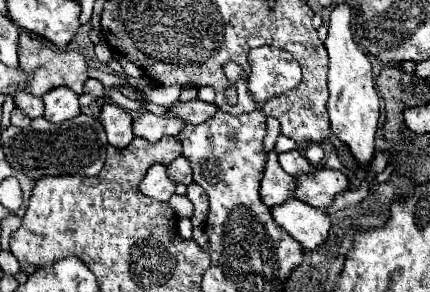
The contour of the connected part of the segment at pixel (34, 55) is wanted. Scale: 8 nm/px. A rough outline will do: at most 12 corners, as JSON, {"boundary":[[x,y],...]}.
{"boundary":[[20,28],[20,66],[28,92],[68,86],[84,92],[86,58]]}

